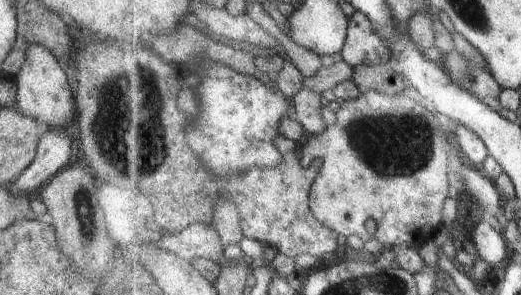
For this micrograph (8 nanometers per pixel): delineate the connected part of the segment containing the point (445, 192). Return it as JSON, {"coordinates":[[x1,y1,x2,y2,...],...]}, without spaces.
{"coordinates":[[369,90,368,92,362,92,358,98,352,100,345,100,341,102,340,110,338,111,338,120,335,125,328,125,327,129,318,136,307,138,302,143,303,153,303,165,305,167,311,167,316,165,318,167,319,175,315,180,310,191,311,207,317,215,317,219,325,225,329,225,331,229,335,229,337,233,341,235,358,235,363,241,369,241,371,239,371,233,367,229,367,221,374,219,378,225,378,231,376,238,383,243,383,245,390,245,395,249,398,245,409,244,414,248,421,247,426,241,435,239,435,233,439,233,443,227,443,209,445,209,445,203,454,191,453,186,449,183,449,159,451,159,451,146,449,138,453,134,450,123,439,112,433,109,426,101,417,101,413,97,408,97,403,94,401,97,376,92,375,90]]}

